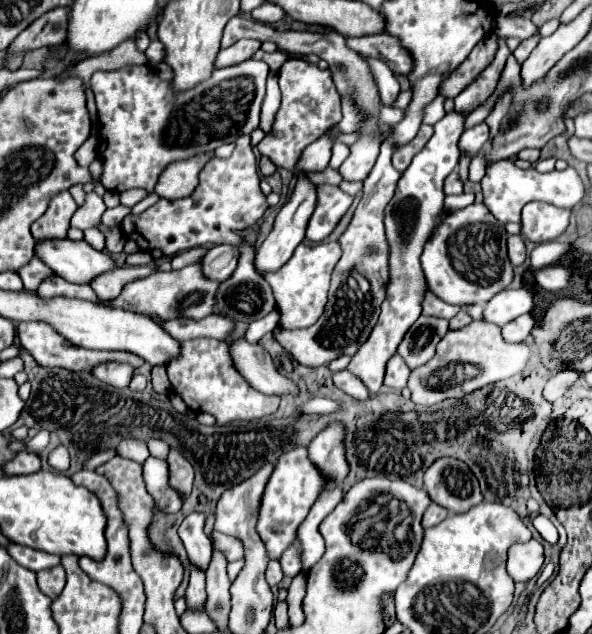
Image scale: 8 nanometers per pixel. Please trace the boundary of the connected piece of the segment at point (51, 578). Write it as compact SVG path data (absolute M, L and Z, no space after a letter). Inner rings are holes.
M50 568L50 570L40 570L38 574L38 588L40 592L44 592L44 596L48 596L50 600L56 600L56 596L60 596L62 588L64 588L64 568Z

